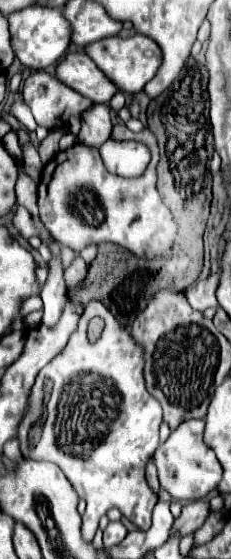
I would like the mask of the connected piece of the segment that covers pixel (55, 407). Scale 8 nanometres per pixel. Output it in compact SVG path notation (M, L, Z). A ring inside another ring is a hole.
M91 301L79 319L79 327L69 337L67 349L41 373L53 379L53 391L47 403L43 435L35 449L21 445L23 457L55 463L79 499L85 499L83 539L93 541L101 515L111 507L117 507L139 529L151 527L151 511L157 497L145 481L145 465L159 447L161 407L145 389L141 347L137 347L129 331L119 325L103 303ZM93 317L101 317L105 329L95 343L89 343L87 323Z

